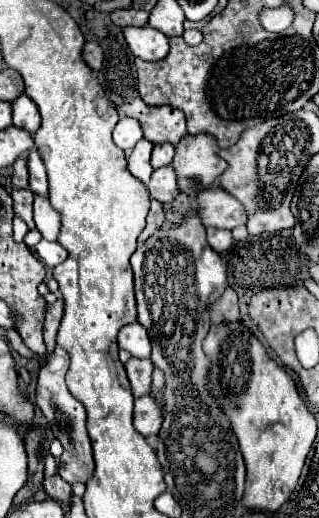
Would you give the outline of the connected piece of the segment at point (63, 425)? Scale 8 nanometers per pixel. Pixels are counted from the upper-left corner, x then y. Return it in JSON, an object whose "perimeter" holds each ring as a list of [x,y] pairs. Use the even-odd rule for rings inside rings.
{"perimeter":[[[58,349],[46,359],[46,363],[42,365],[40,373],[38,373],[38,387],[36,387],[36,405],[40,407],[40,411],[44,413],[46,421],[50,423],[50,431],[56,439],[60,439],[64,453],[60,457],[60,467],[58,467],[58,475],[68,481],[70,485],[74,483],[88,483],[94,475],[94,457],[92,457],[92,445],[86,433],[86,411],[82,407],[80,401],[74,399],[74,395],[68,391],[66,383],[64,383],[64,375],[66,375],[66,353],[64,349]]]}

